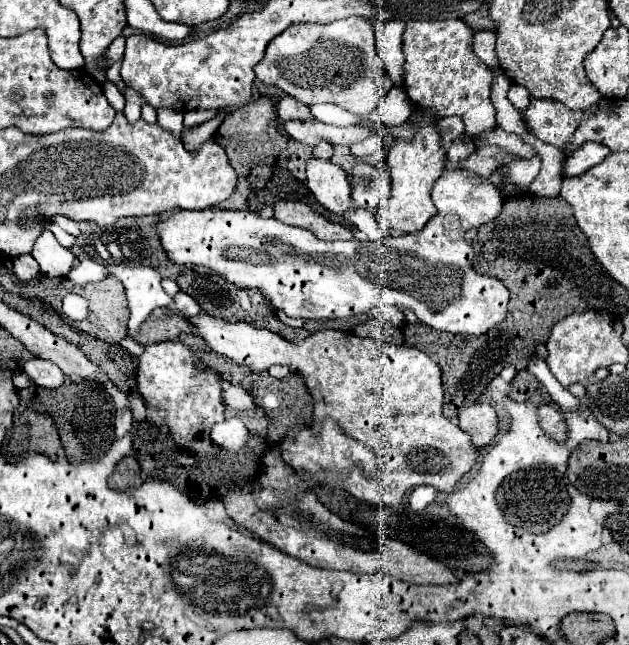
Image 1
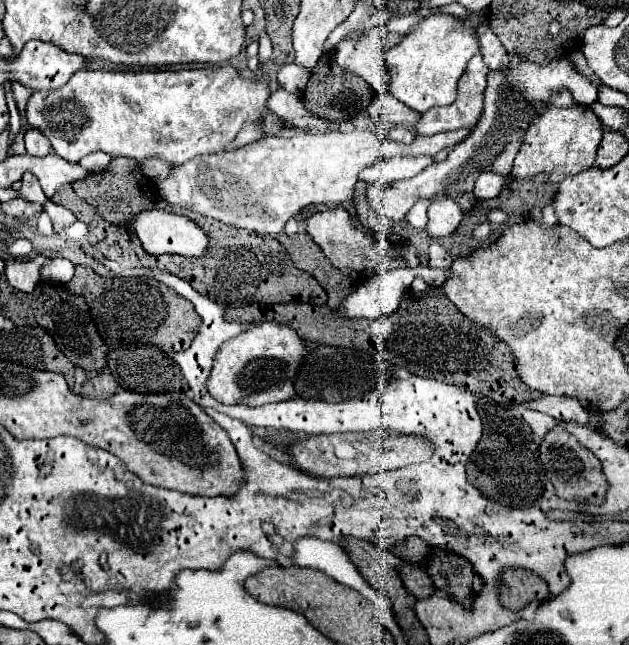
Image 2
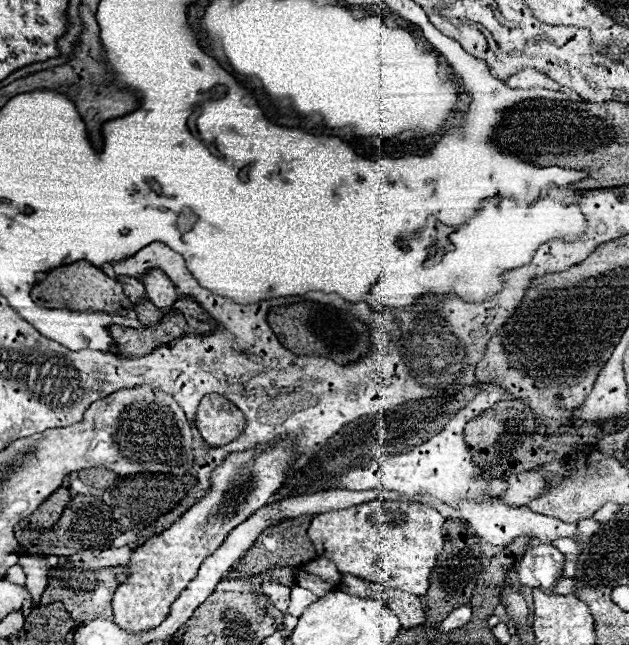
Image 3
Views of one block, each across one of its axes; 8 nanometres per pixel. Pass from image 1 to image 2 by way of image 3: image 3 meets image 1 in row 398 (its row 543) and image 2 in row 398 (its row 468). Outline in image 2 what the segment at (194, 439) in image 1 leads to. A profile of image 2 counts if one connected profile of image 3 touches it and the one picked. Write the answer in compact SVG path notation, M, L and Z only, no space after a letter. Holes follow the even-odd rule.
M260 322L250 326L234 340L224 342L212 364L212 372L206 380L208 392L222 404L242 404L242 406L262 406L270 402L284 402L294 396L294 378L298 366L306 354L304 340L284 324Z

